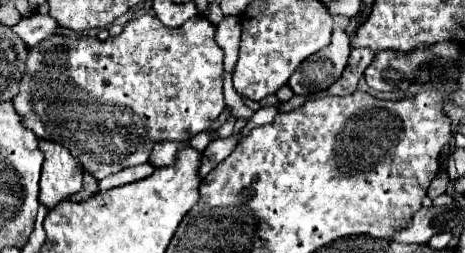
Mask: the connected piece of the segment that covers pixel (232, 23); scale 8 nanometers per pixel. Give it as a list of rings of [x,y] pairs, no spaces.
[[[226,16],[218,26],[216,26],[216,40],[224,48],[224,70],[232,74],[236,58],[238,58],[238,44],[240,44],[240,22],[236,16]]]

